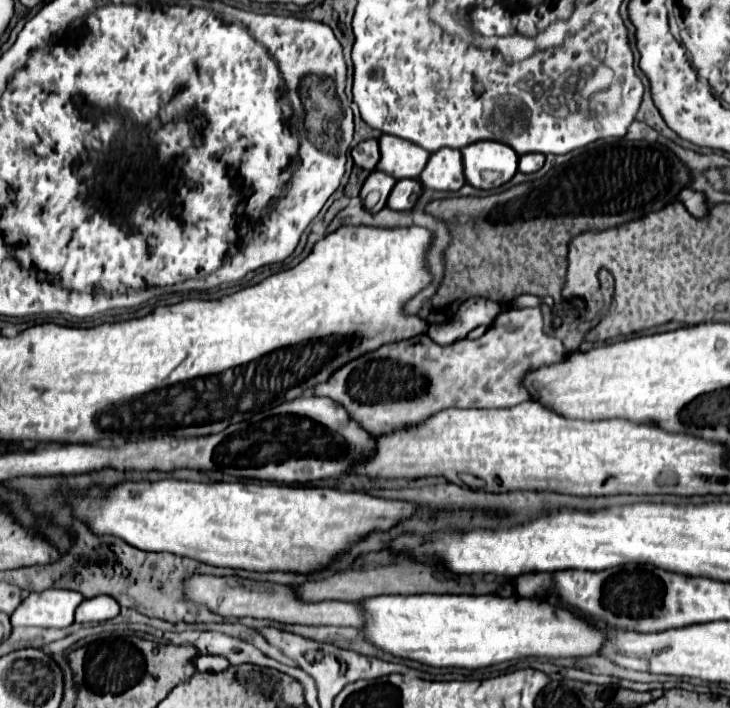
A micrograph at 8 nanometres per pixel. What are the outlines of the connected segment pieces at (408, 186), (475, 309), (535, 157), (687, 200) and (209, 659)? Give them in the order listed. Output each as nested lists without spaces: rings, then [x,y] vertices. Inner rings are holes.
[[[400,179],[400,181],[396,181],[386,205],[394,211],[412,209],[414,203],[418,201],[418,197],[422,195],[422,191],[424,191],[424,187],[418,179]]]
[[[482,297],[468,299],[464,301],[464,305],[460,305],[448,325],[430,325],[428,337],[432,337],[432,341],[436,341],[438,345],[450,345],[454,341],[464,339],[468,331],[478,325],[492,325],[494,317],[498,317],[500,311],[502,307],[494,301],[486,301]]]
[[[528,153],[528,155],[522,155],[522,157],[520,157],[518,171],[520,171],[520,173],[534,173],[534,171],[538,171],[542,165],[544,165],[544,155],[542,155],[542,153]]]
[[[690,188],[682,189],[680,195],[678,195],[678,199],[686,205],[686,209],[688,209],[694,217],[704,217],[706,211],[708,211],[708,203],[706,203],[704,195],[702,195],[702,193],[696,193],[696,191],[692,191]]]
[[[196,655],[196,661],[192,661],[192,665],[198,671],[208,671],[208,673],[216,673],[226,669],[230,663],[224,657],[214,657],[214,655]]]

